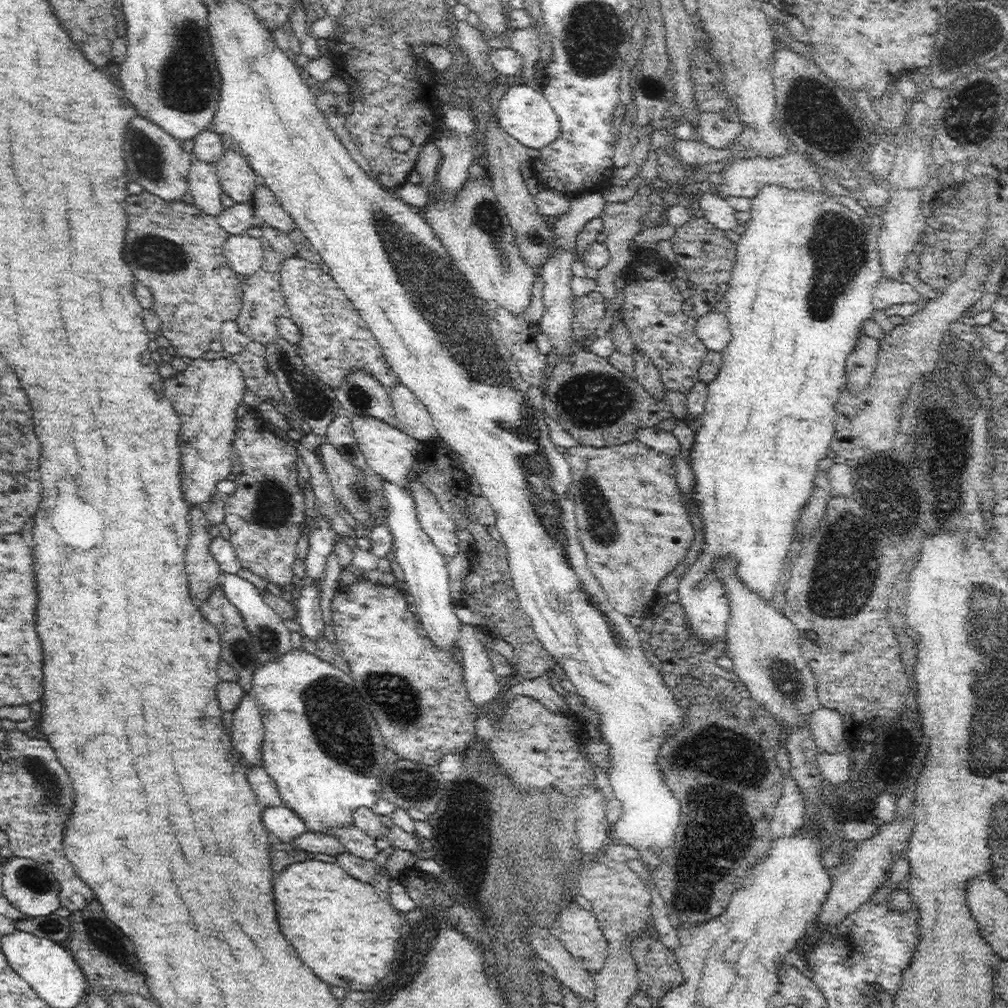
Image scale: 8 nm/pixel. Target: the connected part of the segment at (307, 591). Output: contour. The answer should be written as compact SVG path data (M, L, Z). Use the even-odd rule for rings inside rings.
M305 584L302 589L294 590L294 598L297 600L295 620L300 625L300 634L317 645L320 640L325 640L318 590Z

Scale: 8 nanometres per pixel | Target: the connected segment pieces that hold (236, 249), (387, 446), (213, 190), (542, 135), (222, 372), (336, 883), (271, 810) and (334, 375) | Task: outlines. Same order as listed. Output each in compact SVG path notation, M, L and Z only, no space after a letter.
M247 232L242 234L229 234L225 240L224 252L226 253L227 262L230 266L237 273L246 275L248 280L251 280L252 275L263 266L265 254L261 238L254 238L254 236L248 235Z
M352 417L353 433L356 445L360 448L366 465L384 482L390 483L404 491L411 491L413 473L411 465L416 459L421 459L426 450L426 443L416 440L413 436L390 428L388 424L373 418Z
M194 161L190 170L189 193L194 198L195 205L204 214L216 218L224 210L224 207L222 207L223 188L215 165Z
M510 84L501 97L498 106L500 126L522 145L533 149L543 149L555 141L562 132L561 121L543 91L535 90L526 84Z
M233 356L228 358L192 359L180 373L166 379L166 396L181 422L179 446L181 478L188 502L209 505L220 480L234 476L237 471L233 440L236 436L236 412L244 404L248 392L246 373Z
M314 859L286 868L276 880L276 904L286 936L294 944L300 960L318 978L348 990L370 992L377 990L376 986L390 974L398 950L396 940L400 938L400 914L396 914L397 910L392 908L389 900L378 896L374 886L352 878L339 862Z
M284 805L269 806L263 809L264 828L273 839L284 843L294 843L305 833L302 821Z
M296 253L290 258L284 258L284 262L279 265L278 269L280 290L287 306L286 315L296 323L301 332L301 338L297 343L297 355L304 366L322 384L335 391L342 388L344 382L348 382L350 378L356 377L358 374L365 374L380 382L388 393L392 392L396 386L401 385L401 380L384 357L374 333L326 267L322 264L314 264L306 257Z

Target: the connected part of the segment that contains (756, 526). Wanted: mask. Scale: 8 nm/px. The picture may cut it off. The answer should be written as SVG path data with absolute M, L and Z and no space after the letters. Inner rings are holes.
M770 186L760 190L752 199L750 208L751 218L746 224L744 234L737 242L738 263L732 272L728 290L724 296L727 304L726 316L730 321L731 339L721 350L724 357L722 366L719 368L716 378L708 382L707 395L703 413L699 415L702 424L700 430L694 435L692 446L685 460L692 470L692 476L696 478L696 486L690 488L690 498L696 506L700 521L702 521L702 531L704 532L704 544L696 560L687 566L681 575L678 586L678 604L682 607L685 629L687 635L705 648L724 645L724 652L727 650L728 640L728 620L731 614L731 592L728 588L727 574L720 573L719 566L731 564L731 576L736 577L741 582L742 588L750 595L757 597L761 602L777 603L776 594L785 590L786 585L786 560L790 556L790 546L796 540L798 524L803 516L804 506L807 506L812 495L814 495L814 484L816 475L819 474L818 462L827 458L833 434L835 431L833 422L837 418L835 411L841 389L844 386L843 375L845 360L853 350L858 327L864 320L871 318L875 309L874 294L880 279L885 275L884 266L881 262L880 247L877 236L868 228L867 221L863 220L856 211L848 209L830 194L812 194L811 192L798 192L782 187Z

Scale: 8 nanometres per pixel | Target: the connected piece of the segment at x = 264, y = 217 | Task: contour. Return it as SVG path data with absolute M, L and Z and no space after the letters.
M257 185L251 203L259 224L276 227L282 232L290 232L297 227L296 220L285 210L277 196L265 185Z

